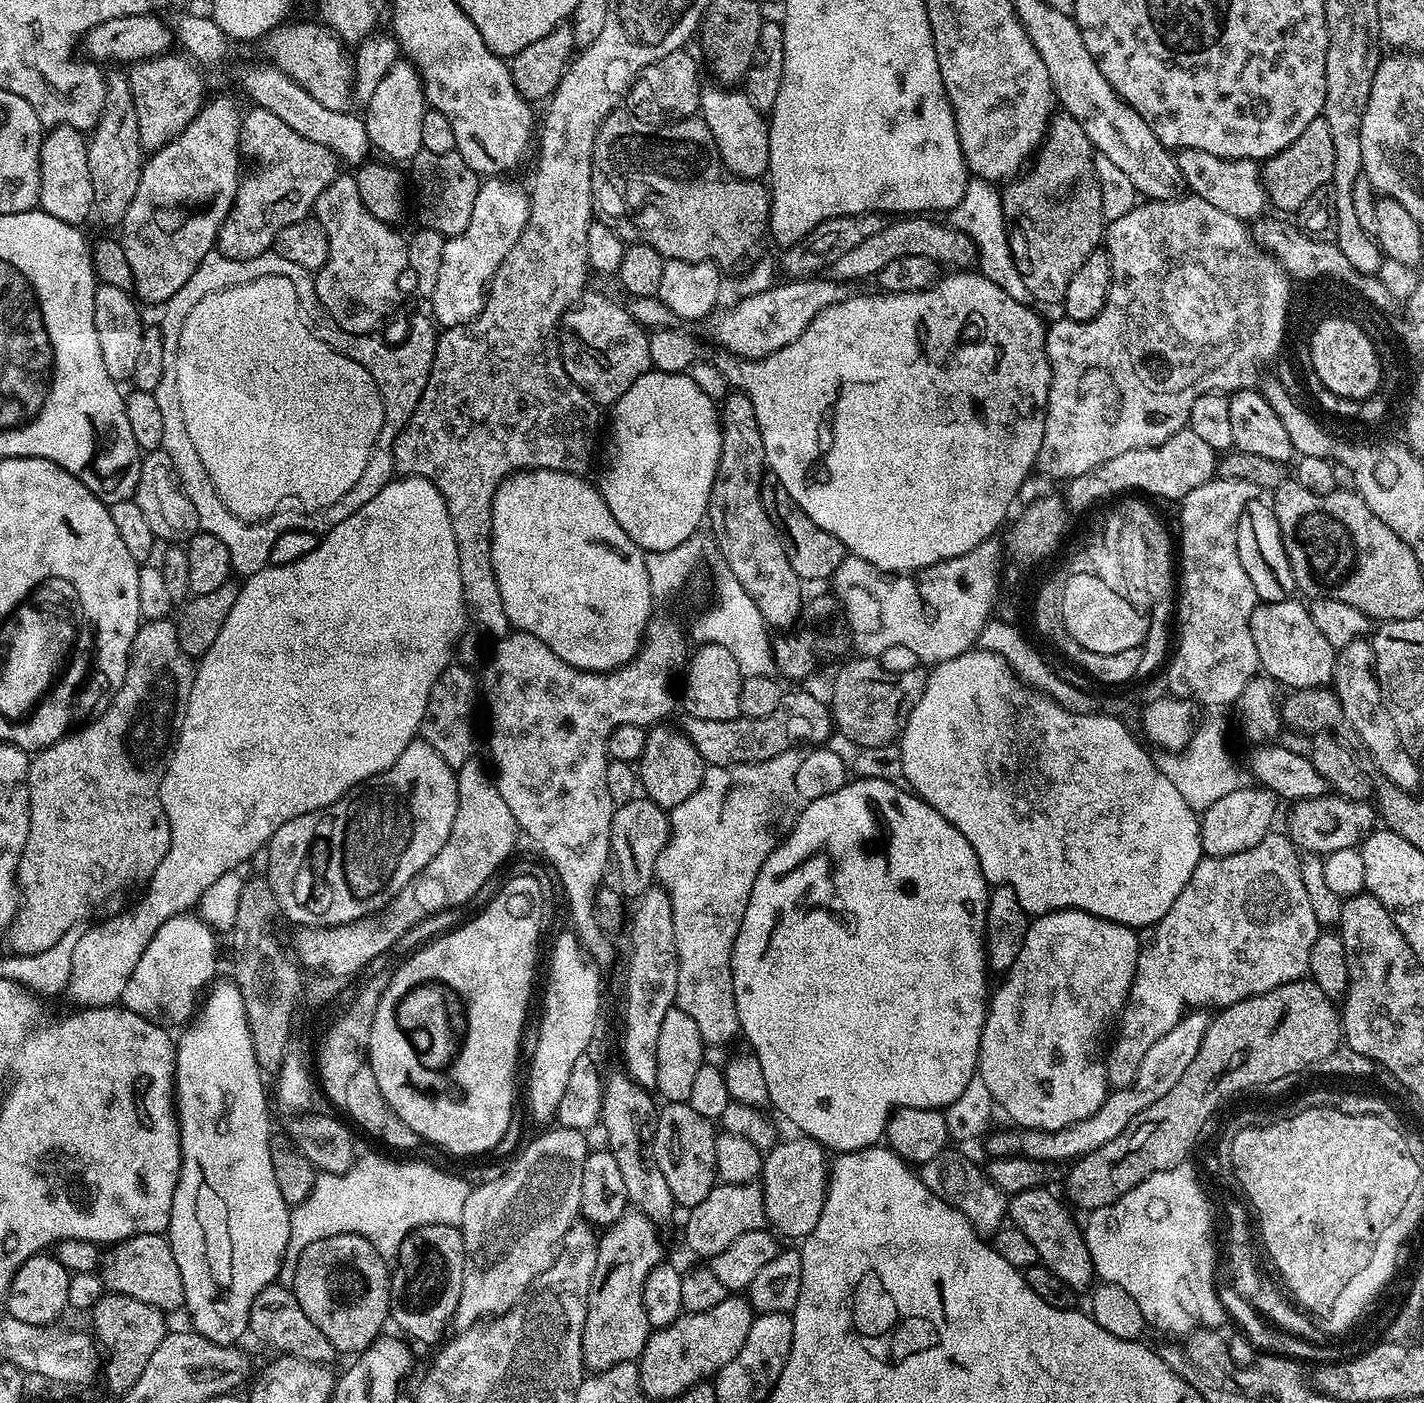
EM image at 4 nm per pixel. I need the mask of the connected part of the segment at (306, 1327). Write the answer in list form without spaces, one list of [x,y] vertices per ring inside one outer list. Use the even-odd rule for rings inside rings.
[[[277,1282],[268,1284],[255,1296],[248,1312],[248,1326],[251,1335],[254,1334],[264,1343],[270,1344],[276,1348],[275,1351],[296,1355],[306,1361],[328,1364],[338,1354],[322,1330],[307,1318],[302,1306],[298,1304],[295,1293]]]

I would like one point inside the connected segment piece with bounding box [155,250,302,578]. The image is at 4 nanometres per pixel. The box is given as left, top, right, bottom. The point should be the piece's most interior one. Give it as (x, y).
(249, 548)

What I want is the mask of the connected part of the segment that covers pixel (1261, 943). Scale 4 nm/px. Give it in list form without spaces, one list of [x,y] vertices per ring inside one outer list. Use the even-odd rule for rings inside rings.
[[[1276,835],[1264,836],[1258,846],[1238,854],[1205,855],[1182,894],[1174,898],[1168,913],[1154,925],[1156,933],[1152,936],[1152,945],[1140,949],[1128,999],[1118,1017],[1116,1041],[1106,1052],[1106,1075],[1113,1089],[1125,1088],[1134,1082],[1142,1054],[1146,1054],[1162,1034],[1170,1034],[1170,1030],[1178,1026],[1186,1009],[1208,1010],[1211,1004],[1217,1004],[1215,1007],[1223,1010],[1234,1002],[1242,1002],[1309,975],[1310,950],[1314,950],[1322,926],[1314,918],[1310,898],[1306,895],[1296,845],[1287,835]]]

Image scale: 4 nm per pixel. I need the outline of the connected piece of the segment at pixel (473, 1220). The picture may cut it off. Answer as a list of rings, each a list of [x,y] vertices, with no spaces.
[[[553,1127],[553,1132],[544,1132],[541,1136],[536,1136],[520,1153],[516,1156],[516,1161],[512,1165],[505,1167],[500,1177],[495,1178],[494,1182],[486,1185],[478,1185],[471,1189],[466,1198],[465,1209],[458,1225],[462,1238],[464,1239],[464,1251],[467,1263],[464,1265],[464,1277],[462,1278],[462,1294],[458,1298],[458,1306],[454,1317],[454,1324],[457,1329],[463,1330],[471,1328],[474,1324],[479,1324],[485,1318],[495,1318],[501,1312],[507,1312],[517,1300],[521,1299],[535,1284],[538,1274],[542,1274],[552,1265],[553,1260],[558,1255],[558,1249],[564,1243],[564,1235],[570,1230],[570,1226],[577,1223],[580,1211],[580,1195],[582,1194],[582,1166],[586,1162],[590,1145],[584,1141],[585,1133],[579,1128]]]

